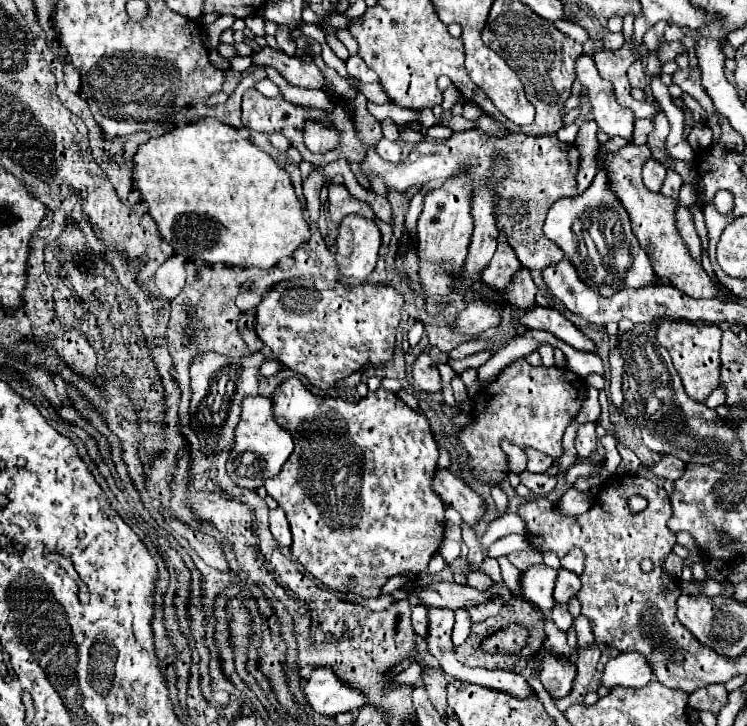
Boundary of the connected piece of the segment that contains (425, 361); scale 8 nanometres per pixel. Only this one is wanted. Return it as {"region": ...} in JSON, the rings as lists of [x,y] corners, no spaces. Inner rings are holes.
{"region":[[[421,353],[413,365],[411,365],[411,375],[413,381],[423,389],[423,391],[441,391],[441,383],[439,383],[439,371],[435,361],[427,355]]]}

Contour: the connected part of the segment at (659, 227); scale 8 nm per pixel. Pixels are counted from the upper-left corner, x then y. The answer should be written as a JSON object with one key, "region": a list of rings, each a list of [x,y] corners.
{"region":[[[627,143],[625,147],[621,147],[615,153],[607,153],[603,163],[599,163],[599,169],[607,171],[609,177],[609,191],[621,201],[621,205],[625,207],[625,211],[629,213],[631,219],[631,227],[635,237],[639,239],[641,249],[649,255],[651,265],[655,269],[655,273],[661,279],[669,279],[677,289],[681,289],[683,293],[687,293],[693,299],[719,299],[719,301],[727,301],[731,297],[729,291],[723,291],[717,283],[711,281],[711,277],[707,275],[707,271],[703,269],[701,261],[693,259],[689,253],[689,247],[685,245],[679,229],[677,229],[677,217],[675,211],[679,206],[687,206],[695,203],[696,192],[692,185],[683,184],[679,197],[666,197],[661,193],[651,193],[641,179],[641,169],[643,163],[649,161],[651,153],[647,149],[647,145],[631,145]]]}

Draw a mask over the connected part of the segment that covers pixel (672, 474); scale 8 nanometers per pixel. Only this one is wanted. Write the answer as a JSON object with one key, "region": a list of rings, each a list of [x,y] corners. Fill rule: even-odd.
{"region":[[[661,455],[661,461],[651,467],[651,473],[675,483],[685,473],[685,463],[673,455]]]}

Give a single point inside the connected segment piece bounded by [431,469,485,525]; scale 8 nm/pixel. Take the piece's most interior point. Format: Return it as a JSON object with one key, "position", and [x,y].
{"position":[454,493]}

